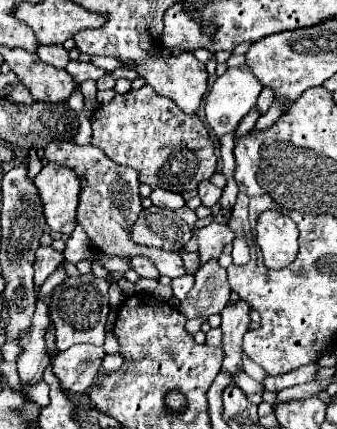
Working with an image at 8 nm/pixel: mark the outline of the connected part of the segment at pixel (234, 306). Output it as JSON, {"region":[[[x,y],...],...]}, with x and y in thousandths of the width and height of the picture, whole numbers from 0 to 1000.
{"region":[[[709,697],[697,706],[674,706],[668,720],[656,725],[656,767],[662,767],[662,818],[668,818],[668,837],[662,837],[662,860],[680,869],[703,869],[715,860],[715,790],[727,781],[727,772],[745,758],[739,744],[739,706]]]}

